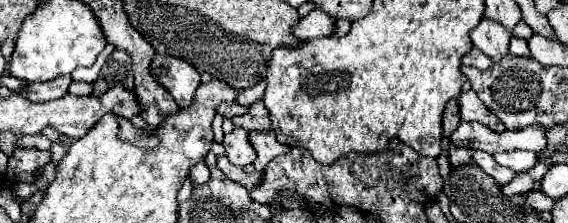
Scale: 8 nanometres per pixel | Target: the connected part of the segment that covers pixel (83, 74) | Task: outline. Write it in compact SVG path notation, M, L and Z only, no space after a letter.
M106 43L106 47L104 47L104 51L98 55L98 59L96 59L96 63L92 65L92 67L88 67L88 69L76 69L74 73L72 73L72 77L74 77L74 81L84 81L84 83L94 83L96 79L98 79L98 73L100 73L100 69L102 69L102 65L104 65L104 61L106 61L106 57L114 51L116 47L112 45L112 43Z

